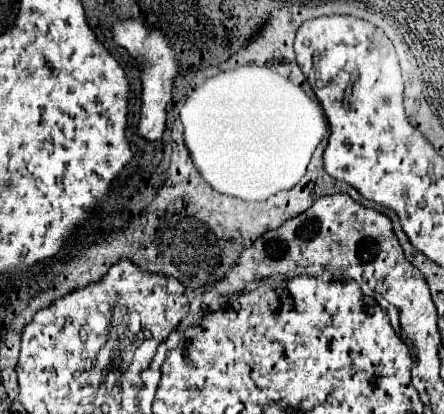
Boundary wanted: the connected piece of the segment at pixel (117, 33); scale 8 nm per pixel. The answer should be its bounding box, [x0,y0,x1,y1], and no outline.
[113,21,177,139]

